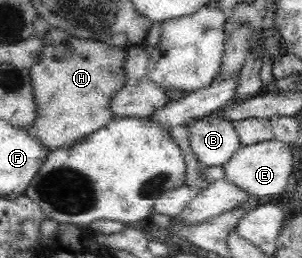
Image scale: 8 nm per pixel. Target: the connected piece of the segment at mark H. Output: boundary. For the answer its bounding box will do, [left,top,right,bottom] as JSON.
[27,27,127,152]

